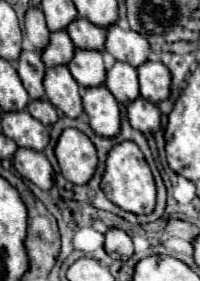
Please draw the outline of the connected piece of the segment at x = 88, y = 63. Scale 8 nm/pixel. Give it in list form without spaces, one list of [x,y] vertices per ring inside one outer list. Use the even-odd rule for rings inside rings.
[[[76,49],[68,69],[82,89],[100,87],[106,81],[106,67],[104,67],[104,59],[100,51]]]

